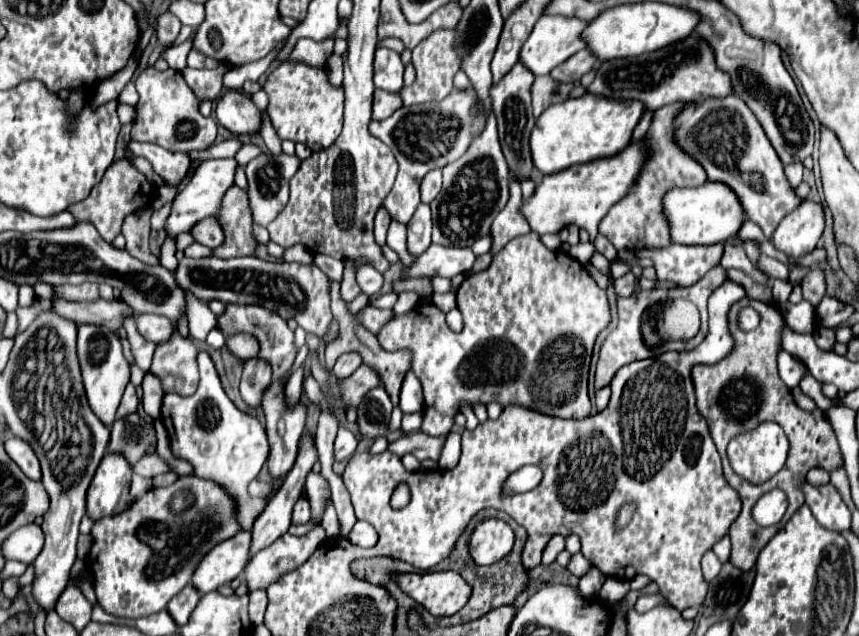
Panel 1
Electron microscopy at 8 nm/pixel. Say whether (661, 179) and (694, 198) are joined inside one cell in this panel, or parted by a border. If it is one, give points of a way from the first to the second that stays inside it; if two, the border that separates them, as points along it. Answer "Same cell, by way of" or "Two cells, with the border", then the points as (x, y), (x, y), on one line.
Two cells, with the border (672, 244), (670, 229), (663, 215), (663, 197), (671, 189), (700, 187), (708, 180)

